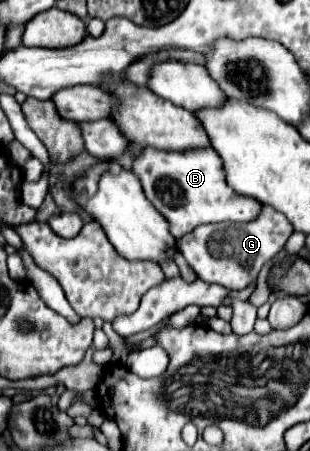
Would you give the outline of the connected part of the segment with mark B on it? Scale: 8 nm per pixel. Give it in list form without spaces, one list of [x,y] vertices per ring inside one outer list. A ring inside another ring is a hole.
[[[143,148],[133,162],[133,172],[139,176],[147,200],[167,218],[175,238],[185,236],[199,224],[209,222],[251,222],[261,214],[261,204],[255,198],[235,194],[225,180],[221,156],[213,148],[165,152]]]

